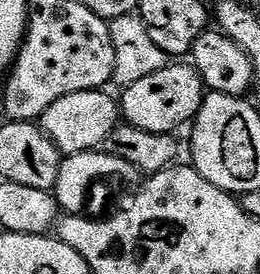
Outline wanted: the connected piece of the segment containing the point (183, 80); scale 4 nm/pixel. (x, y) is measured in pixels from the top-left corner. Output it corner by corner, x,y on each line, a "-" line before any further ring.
175,61
165,69
157,69
157,73
149,73
149,77
141,77
141,81
133,81
133,85
122,88
121,94
121,115
130,126
145,129
145,133
170,135
174,127
194,120
203,104
205,88
194,66

